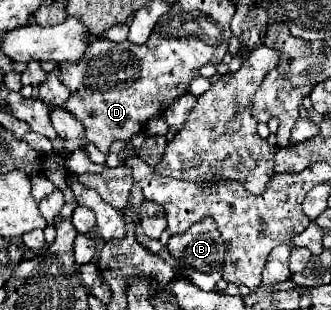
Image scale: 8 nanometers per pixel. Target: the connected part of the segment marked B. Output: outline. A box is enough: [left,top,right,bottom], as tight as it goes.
[167,217,225,291]

